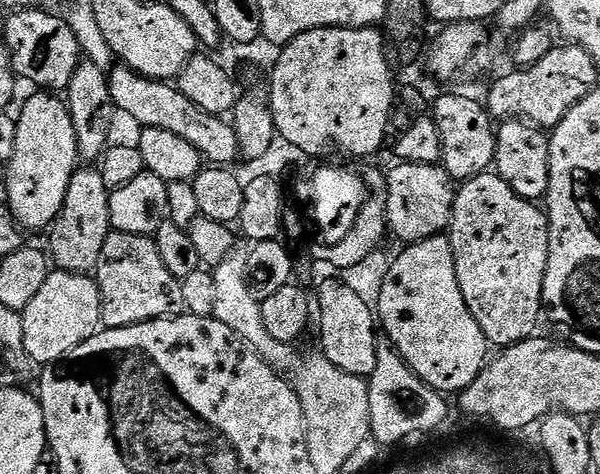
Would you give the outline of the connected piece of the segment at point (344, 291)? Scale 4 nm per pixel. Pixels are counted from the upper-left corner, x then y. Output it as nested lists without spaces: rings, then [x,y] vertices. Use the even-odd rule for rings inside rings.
[[[327,279],[320,285],[321,293],[315,296],[315,304],[321,307],[321,345],[319,351],[339,370],[368,378],[375,374],[379,324],[374,309],[349,284],[340,284],[340,279]]]

